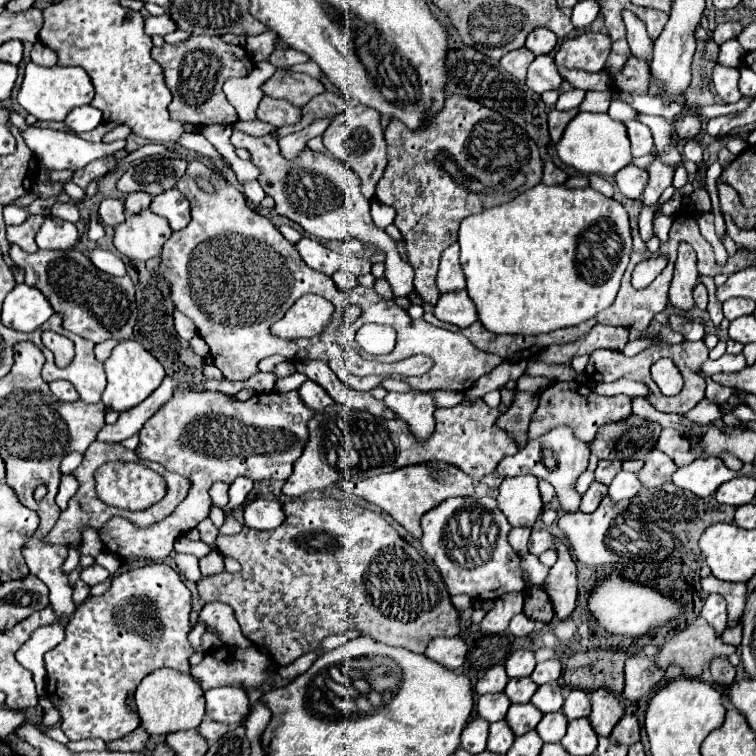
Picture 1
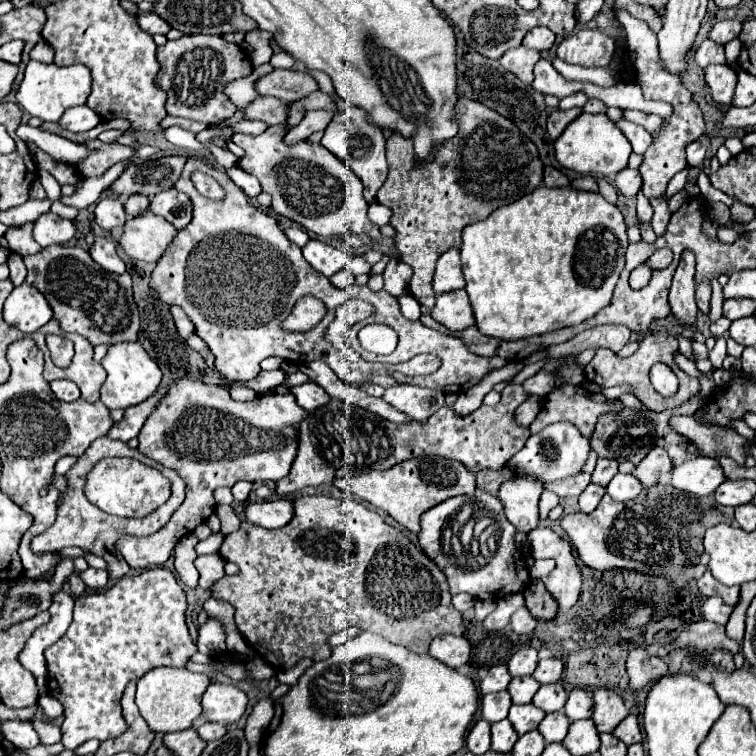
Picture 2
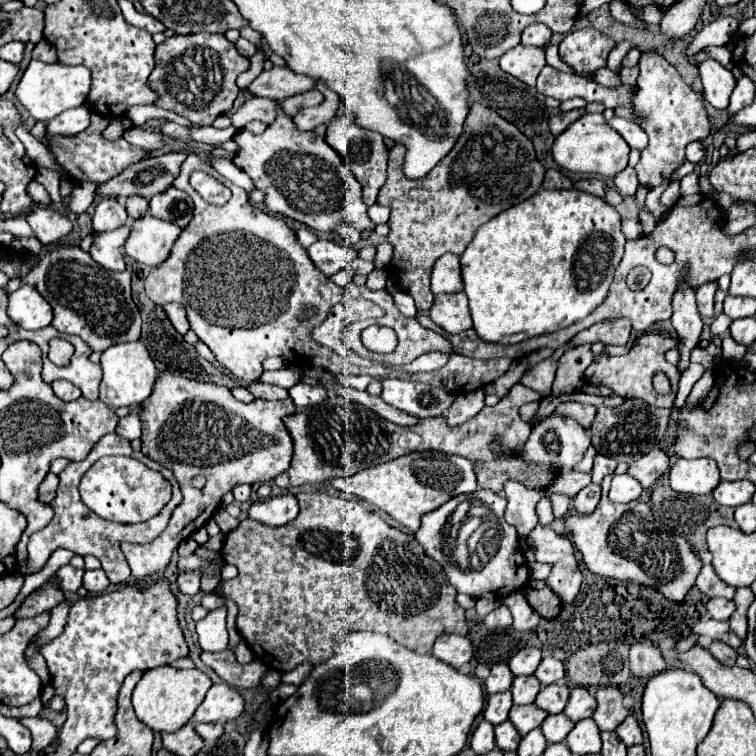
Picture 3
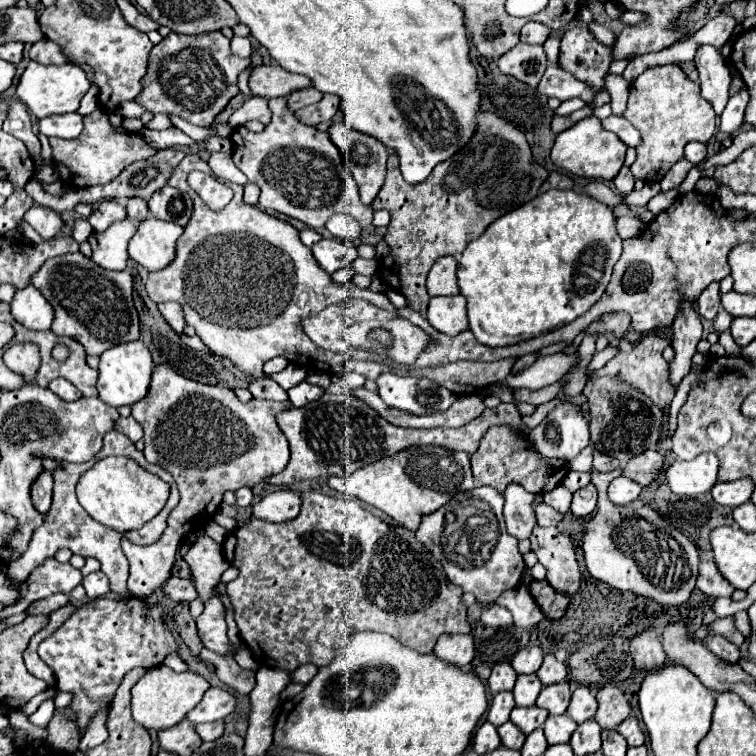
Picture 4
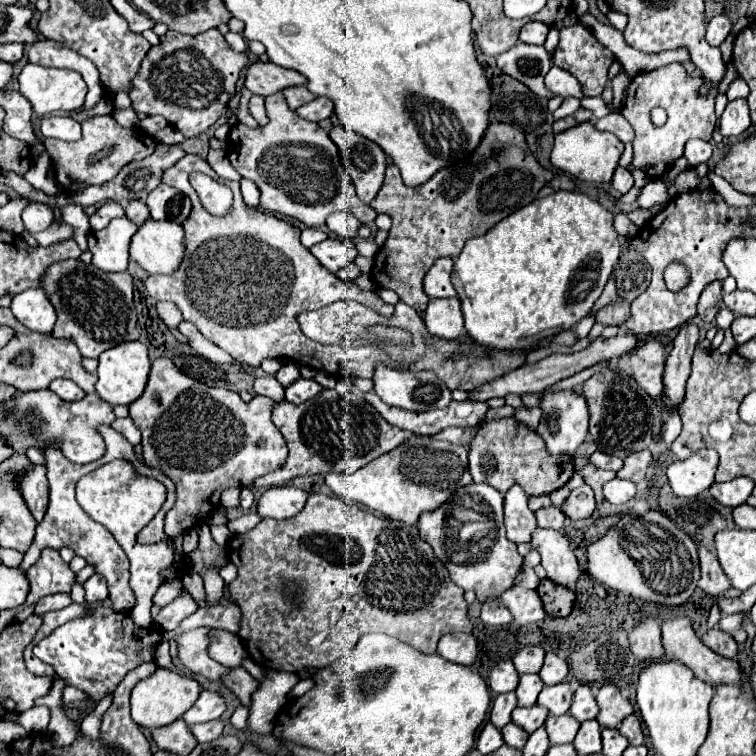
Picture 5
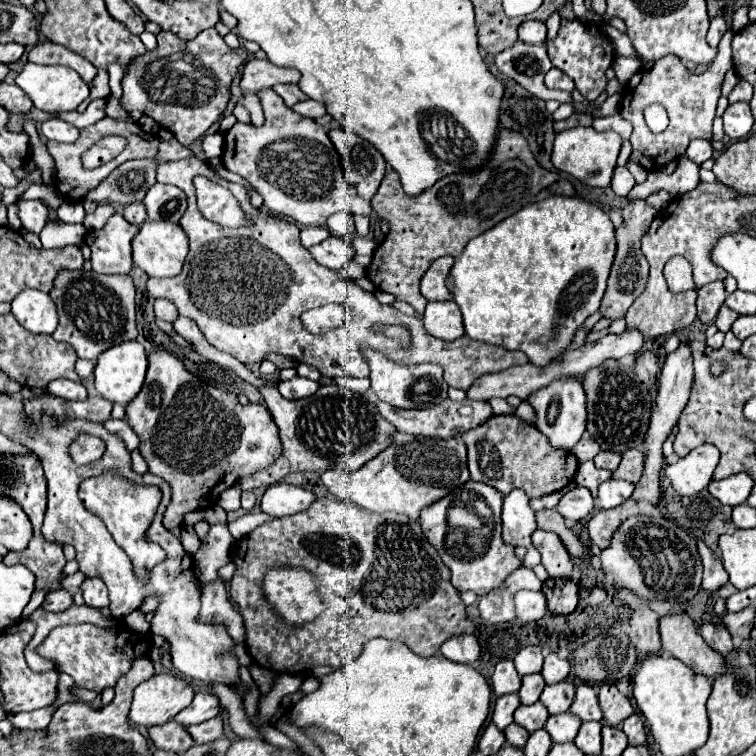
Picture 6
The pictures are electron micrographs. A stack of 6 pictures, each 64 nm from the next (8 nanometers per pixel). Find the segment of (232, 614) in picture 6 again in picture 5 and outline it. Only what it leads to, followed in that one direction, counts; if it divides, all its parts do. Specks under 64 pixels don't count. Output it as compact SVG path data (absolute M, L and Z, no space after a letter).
M222 598L216 608L200 608L192 616L184 618L178 629L172 633L164 633L162 642L176 638L186 630L194 630L200 626L220 626L232 634L238 632L238 620L240 620L240 610L238 606L232 606L232 600Z

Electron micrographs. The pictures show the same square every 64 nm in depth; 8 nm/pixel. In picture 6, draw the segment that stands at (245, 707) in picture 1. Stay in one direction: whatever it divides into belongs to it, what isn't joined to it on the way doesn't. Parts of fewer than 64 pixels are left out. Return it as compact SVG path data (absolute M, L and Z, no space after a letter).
M198 692L194 696L192 704L176 714L176 720L180 724L184 724L184 726L200 724L200 722L206 722L206 720L218 716L220 710L222 710L222 706L220 706L220 700L218 700L216 694L212 694L212 692Z

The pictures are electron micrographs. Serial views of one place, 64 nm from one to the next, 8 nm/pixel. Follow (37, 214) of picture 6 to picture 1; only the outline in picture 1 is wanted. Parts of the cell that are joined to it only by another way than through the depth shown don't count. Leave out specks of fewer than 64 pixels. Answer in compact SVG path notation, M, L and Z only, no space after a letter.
M46 216L36 244L40 250L72 250L80 240L80 234L72 222L64 222L54 216Z

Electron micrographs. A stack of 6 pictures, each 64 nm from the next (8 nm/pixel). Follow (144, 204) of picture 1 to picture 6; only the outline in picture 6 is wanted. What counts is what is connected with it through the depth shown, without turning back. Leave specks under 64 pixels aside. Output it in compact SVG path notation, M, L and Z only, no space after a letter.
M132 202L132 204L124 206L122 214L124 214L124 218L126 218L128 222L132 222L132 224L136 224L136 226L144 224L146 218L148 218L148 212L144 210L144 204L142 204L142 202Z

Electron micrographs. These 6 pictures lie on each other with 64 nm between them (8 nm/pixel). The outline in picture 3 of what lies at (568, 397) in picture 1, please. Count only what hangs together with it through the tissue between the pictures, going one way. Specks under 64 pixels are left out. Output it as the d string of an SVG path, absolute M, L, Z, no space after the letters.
M562 402L550 416L572 416L582 428L590 430L592 420L596 418L596 406L588 406L580 402Z

